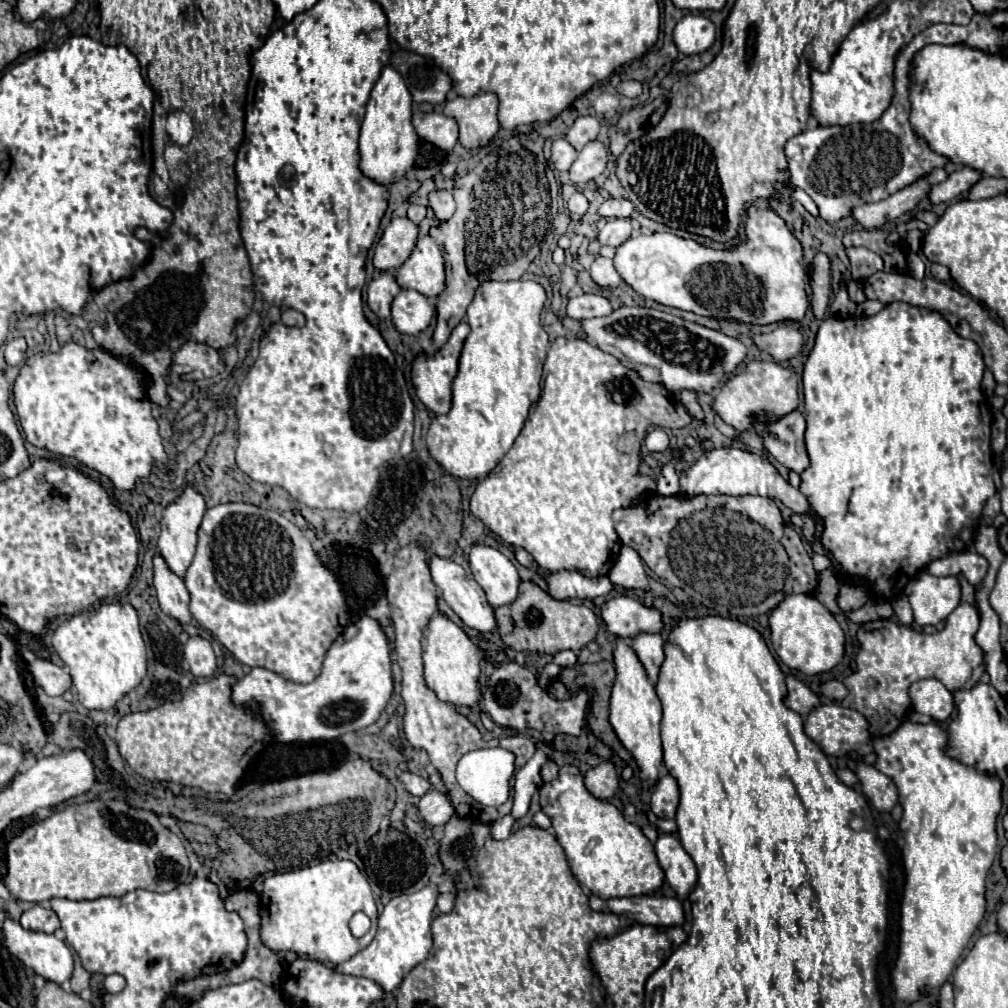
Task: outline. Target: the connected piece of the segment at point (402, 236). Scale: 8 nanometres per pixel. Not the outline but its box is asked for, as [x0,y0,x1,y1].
[374,218,420,270]

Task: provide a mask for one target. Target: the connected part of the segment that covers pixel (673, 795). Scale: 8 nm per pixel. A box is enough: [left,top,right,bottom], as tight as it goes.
[650,776,678,820]

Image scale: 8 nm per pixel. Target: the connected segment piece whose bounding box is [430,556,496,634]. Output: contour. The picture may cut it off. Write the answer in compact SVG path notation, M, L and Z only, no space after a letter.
M432 556L432 558L430 558L430 572L432 572L432 578L434 578L436 586L440 588L444 600L446 600L448 606L462 618L464 626L468 626L468 628L472 628L472 630L478 630L480 634L494 632L494 630L496 630L494 608L488 604L488 600L486 600L484 590L480 588L480 584L476 584L476 580L474 580L472 576L468 576L462 566L454 564L452 560L444 560L444 558Z

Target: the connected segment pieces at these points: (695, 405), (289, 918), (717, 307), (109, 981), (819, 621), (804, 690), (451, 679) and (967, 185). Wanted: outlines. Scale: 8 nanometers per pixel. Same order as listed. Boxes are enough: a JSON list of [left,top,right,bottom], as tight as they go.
[[678,390,704,420],[260,854,378,964],[614,206,808,324],[104,974,126,992],[770,594,844,676],[786,674,820,716],[422,612,482,706],[928,166,982,204]]

